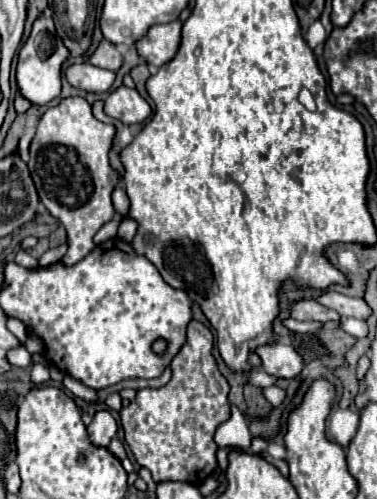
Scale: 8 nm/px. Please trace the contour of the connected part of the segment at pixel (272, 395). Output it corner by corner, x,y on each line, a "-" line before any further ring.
271,386
271,388
265,388
265,396
273,406
279,406
285,400
285,390
279,386

